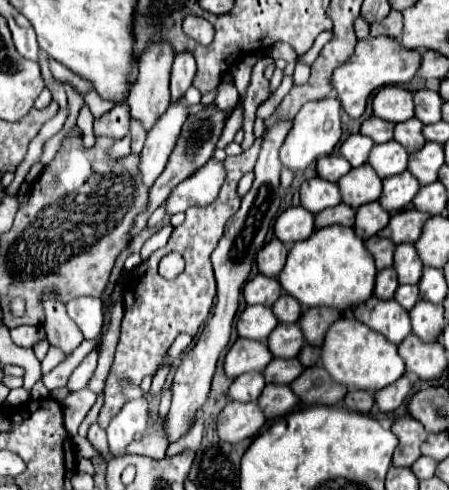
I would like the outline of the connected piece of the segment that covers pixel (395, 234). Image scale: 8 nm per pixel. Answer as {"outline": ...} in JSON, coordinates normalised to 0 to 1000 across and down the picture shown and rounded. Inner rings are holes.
{"outline":[[[902,427],[871,439],[866,459],[844,476],[875,496],[924,496],[938,484],[942,459],[955,447],[955,435],[929,427]]]}

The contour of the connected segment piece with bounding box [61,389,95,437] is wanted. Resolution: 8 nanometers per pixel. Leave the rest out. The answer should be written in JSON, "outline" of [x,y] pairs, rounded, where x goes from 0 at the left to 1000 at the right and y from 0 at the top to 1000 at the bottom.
{"outline":[[[198,794],[154,802],[145,810],[145,818],[136,822],[140,843],[145,843],[145,871],[163,892],[171,888],[171,871],[180,867],[180,859],[189,855],[189,847],[207,831],[207,822],[212,822],[212,802]]]}

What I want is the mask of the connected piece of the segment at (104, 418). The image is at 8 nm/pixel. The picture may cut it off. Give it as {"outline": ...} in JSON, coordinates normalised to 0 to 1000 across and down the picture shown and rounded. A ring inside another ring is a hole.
{"outline":[[[572,284],[541,316],[506,320],[497,329],[501,373],[492,378],[483,406],[457,422],[416,427],[412,455],[385,467],[376,496],[363,508],[345,512],[327,533],[318,533],[292,557],[283,557],[278,590],[274,590],[278,647],[269,659],[269,692],[256,716],[256,737],[234,782],[234,827],[220,843],[220,859],[216,859],[220,871],[238,876],[243,855],[252,855],[252,847],[261,847],[261,839],[269,839],[269,831],[287,818],[274,802],[274,782],[310,790],[327,765],[345,761],[345,753],[354,749],[367,716],[381,708],[390,688],[408,676],[416,676],[421,684],[434,684],[448,659],[461,651],[479,606],[479,565],[474,565],[465,524],[483,504],[488,488],[497,484],[501,455],[532,427],[537,406],[528,398],[528,373],[546,353],[563,349],[563,337],[577,316],[577,300],[581,300],[581,284]],[[381,512],[394,512],[408,520],[412,553],[376,573],[354,561],[350,541],[359,524],[367,524]]]}

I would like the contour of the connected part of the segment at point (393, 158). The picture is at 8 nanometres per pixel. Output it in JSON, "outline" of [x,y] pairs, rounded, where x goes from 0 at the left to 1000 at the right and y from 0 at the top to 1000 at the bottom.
{"outline":[[[862,288],[853,296],[835,296],[822,316],[822,337],[835,345],[835,353],[857,365],[871,357],[884,357],[906,345],[906,308],[884,288]]]}

